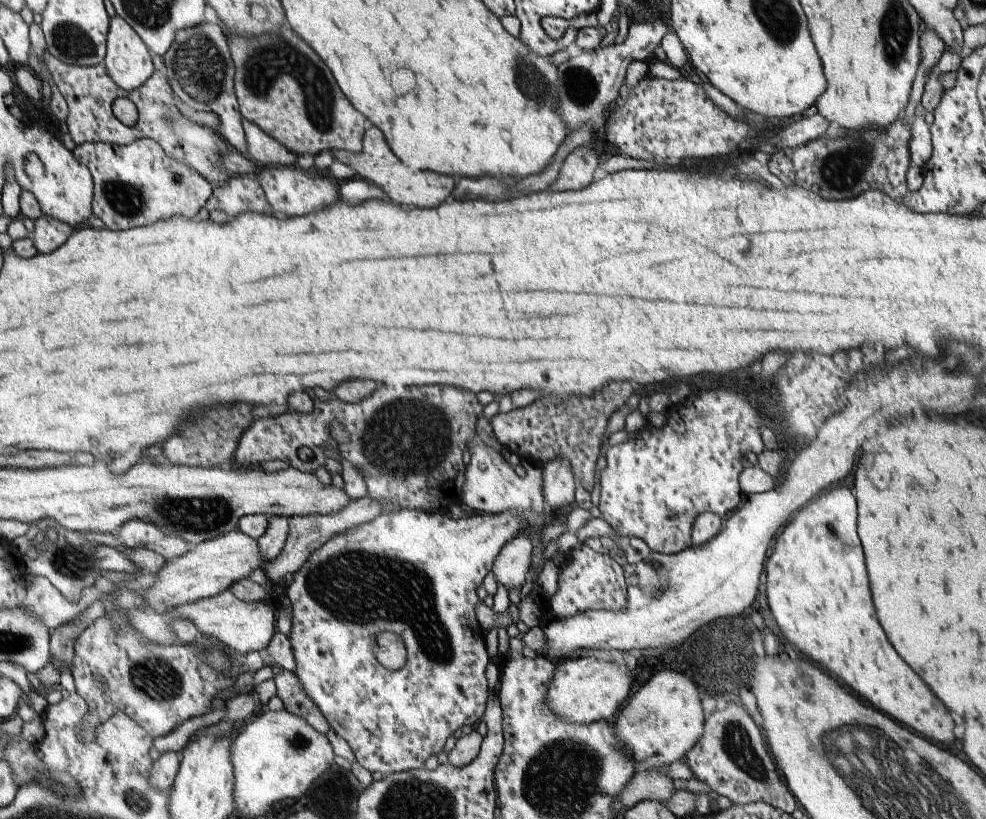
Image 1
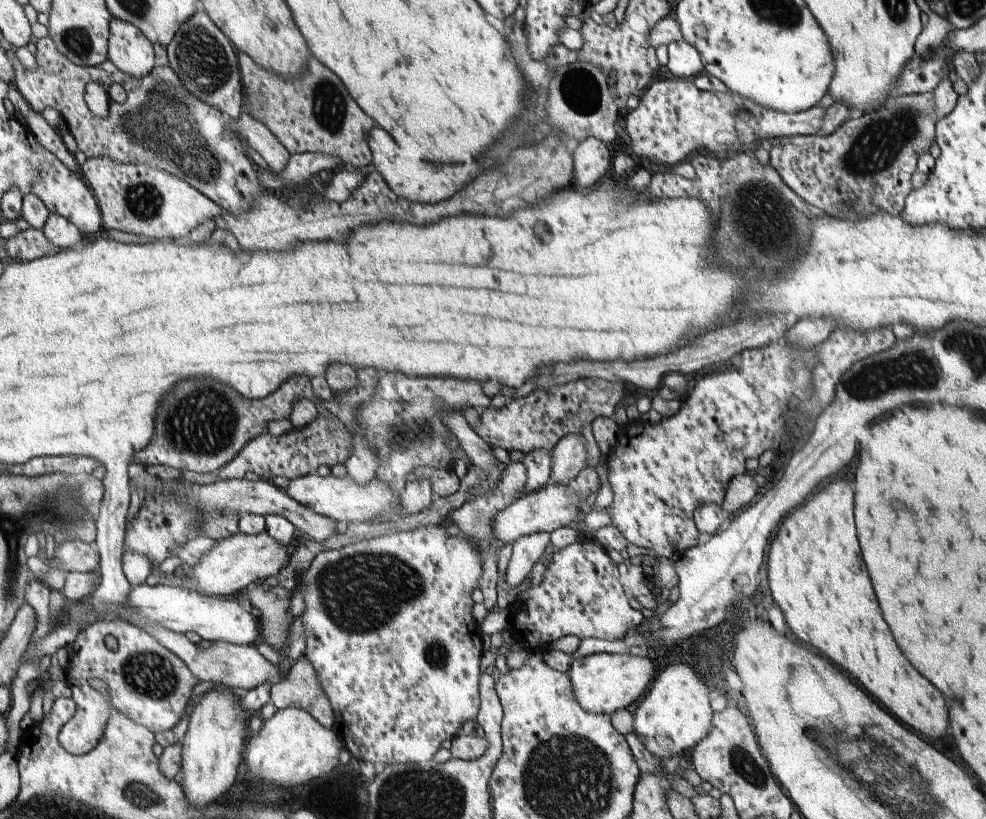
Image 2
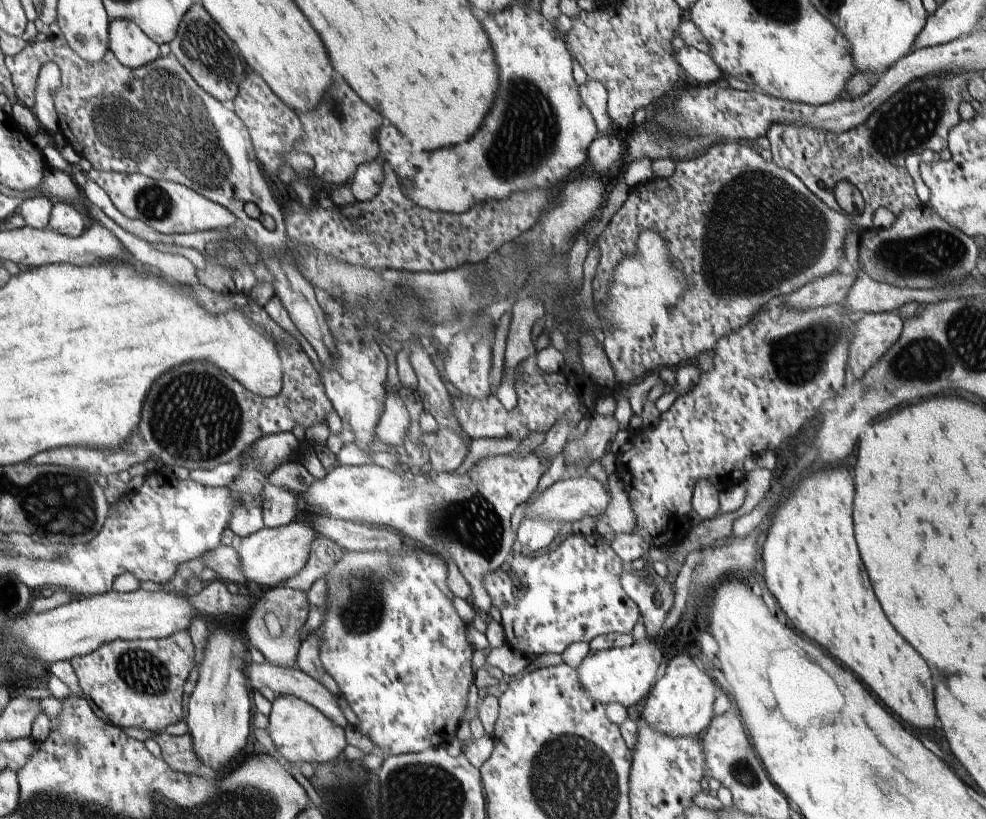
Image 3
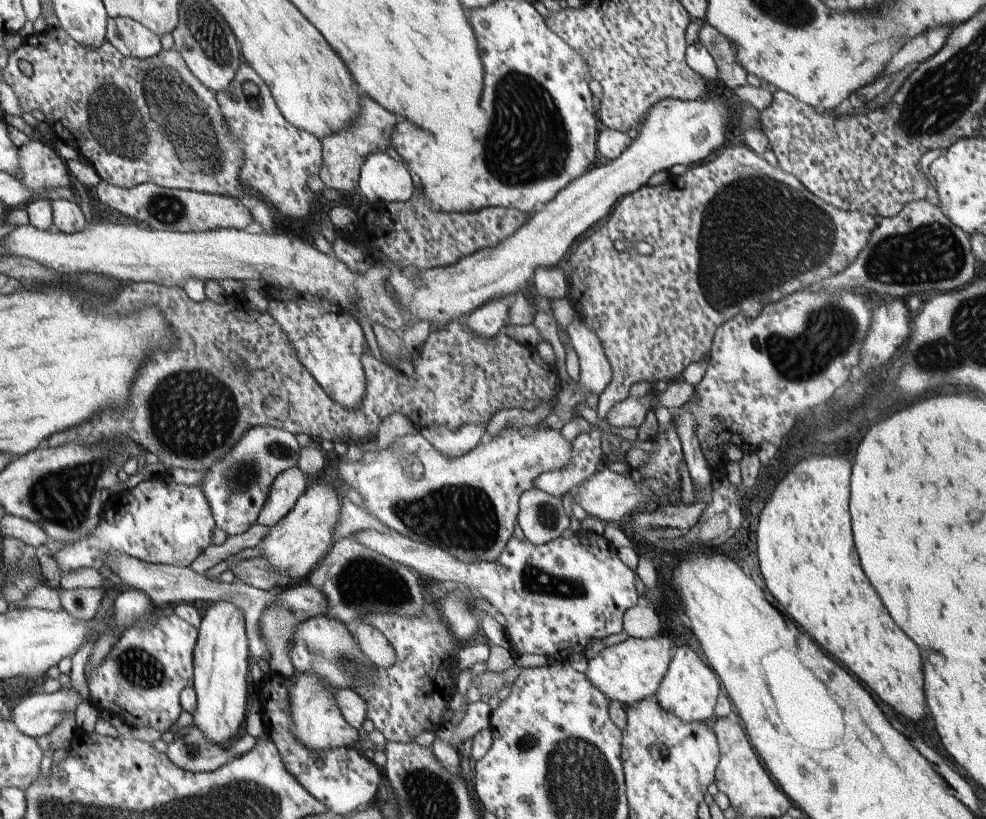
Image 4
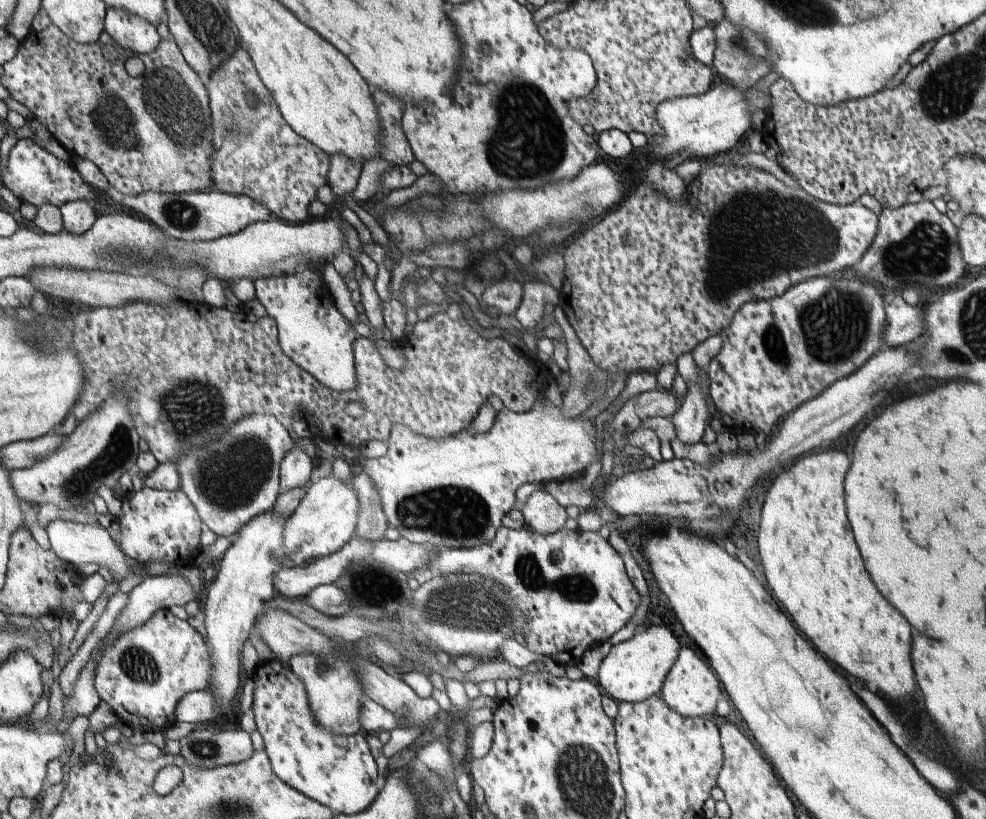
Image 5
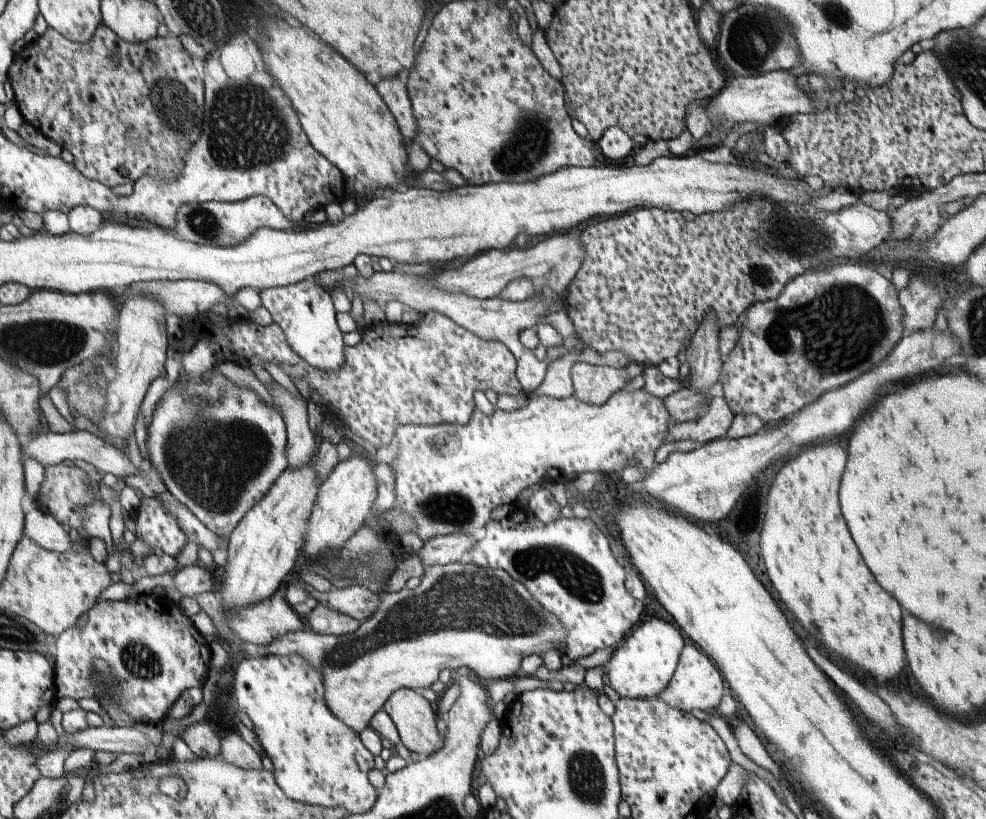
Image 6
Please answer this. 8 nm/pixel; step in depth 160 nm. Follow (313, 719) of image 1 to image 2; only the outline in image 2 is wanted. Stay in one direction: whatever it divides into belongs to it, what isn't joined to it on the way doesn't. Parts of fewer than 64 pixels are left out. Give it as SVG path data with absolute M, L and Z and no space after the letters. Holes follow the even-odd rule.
M306 655L294 662L282 682L271 686L269 695L269 700L277 709L304 709L318 719L320 724L332 728L335 714L318 673Z

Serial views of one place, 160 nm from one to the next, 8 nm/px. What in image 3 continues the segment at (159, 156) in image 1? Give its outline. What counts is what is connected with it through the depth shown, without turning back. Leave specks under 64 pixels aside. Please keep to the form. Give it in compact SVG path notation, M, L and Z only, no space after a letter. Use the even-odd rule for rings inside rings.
M91 168L84 175L95 182L110 198L112 204L121 214L132 220L140 220L153 230L162 234L196 233L204 230L231 228L237 217L223 205L208 200L202 193L187 188L183 183L168 181L167 179L152 179L140 175L135 170L131 174L122 172L104 172Z

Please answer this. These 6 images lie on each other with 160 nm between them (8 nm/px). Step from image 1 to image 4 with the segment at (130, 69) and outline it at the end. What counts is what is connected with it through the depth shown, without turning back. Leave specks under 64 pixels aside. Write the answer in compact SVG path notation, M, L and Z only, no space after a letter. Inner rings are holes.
M132 18L109 20L108 42L127 58L144 60L161 55L160 38Z

